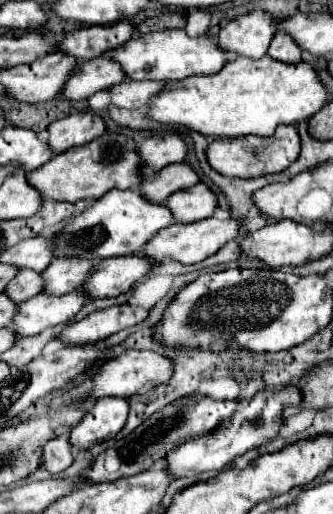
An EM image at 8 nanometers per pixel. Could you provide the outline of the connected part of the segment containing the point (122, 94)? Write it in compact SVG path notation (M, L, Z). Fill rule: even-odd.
M124 80L124 82L108 88L110 104L114 104L116 108L126 108L126 110L146 108L150 94L154 94L154 90L158 90L158 86L164 86L164 82L150 82L150 80L130 82L130 80Z

